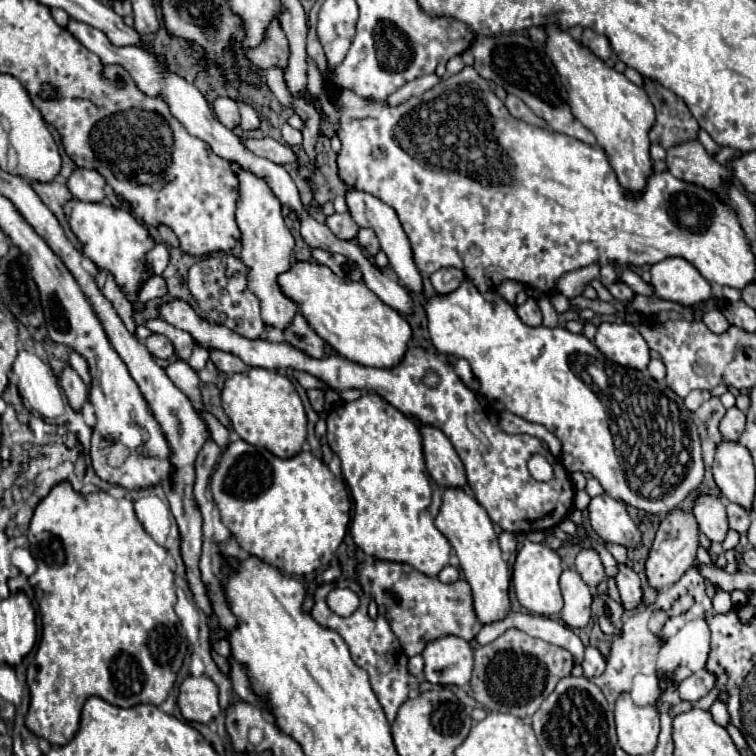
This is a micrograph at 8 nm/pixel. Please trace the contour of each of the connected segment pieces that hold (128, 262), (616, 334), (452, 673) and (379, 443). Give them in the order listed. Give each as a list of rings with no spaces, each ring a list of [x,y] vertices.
[[[75,198],[65,204],[65,216],[73,234],[83,246],[83,254],[91,258],[101,270],[111,272],[125,298],[133,304],[133,310],[141,312],[145,304],[137,300],[137,294],[141,286],[153,276],[147,262],[147,252],[155,246],[155,240],[147,226],[141,224],[129,210],[115,208],[105,202],[81,202]]]
[[[603,322],[597,328],[595,346],[613,362],[625,368],[645,370],[651,356],[649,346],[639,334],[639,330],[631,324],[611,324]]]
[[[459,636],[431,640],[423,650],[425,680],[443,686],[463,686],[471,678],[473,650]]]
[[[375,392],[363,394],[353,402],[343,402],[335,408],[333,414],[337,416],[327,416],[327,440],[331,450],[341,460],[343,478],[355,500],[355,516],[351,524],[355,544],[365,554],[371,554],[379,560],[405,562],[427,576],[437,576],[441,568],[449,564],[451,544],[433,524],[433,520],[437,518],[437,508],[441,508],[443,490],[435,486],[433,478],[425,470],[419,426]]]

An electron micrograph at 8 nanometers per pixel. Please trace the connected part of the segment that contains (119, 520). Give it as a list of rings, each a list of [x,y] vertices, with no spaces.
[[[61,482],[55,488],[51,488],[51,492],[37,504],[35,514],[31,518],[31,526],[29,526],[29,550],[37,562],[37,572],[29,578],[29,584],[33,586],[35,598],[39,602],[39,612],[41,612],[41,642],[35,654],[35,662],[33,666],[29,666],[27,670],[27,686],[31,690],[31,706],[27,712],[27,728],[35,734],[41,736],[45,740],[49,740],[53,746],[63,746],[67,744],[75,732],[77,732],[77,720],[81,714],[81,708],[85,704],[85,700],[89,696],[99,696],[103,700],[107,700],[113,706],[121,706],[121,708],[131,708],[137,704],[155,704],[159,706],[169,690],[175,684],[177,672],[183,666],[183,658],[187,654],[187,642],[185,636],[179,628],[179,618],[173,610],[173,606],[177,601],[175,591],[175,574],[169,570],[169,566],[165,564],[167,558],[167,550],[163,546],[159,546],[141,526],[141,522],[135,516],[133,510],[133,500],[127,498],[113,498],[107,492],[93,492],[93,494],[81,494],[77,490],[73,490],[73,486],[69,482]]]

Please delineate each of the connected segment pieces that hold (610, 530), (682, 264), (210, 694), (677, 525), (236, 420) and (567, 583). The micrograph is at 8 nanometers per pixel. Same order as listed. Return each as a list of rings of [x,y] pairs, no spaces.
[[[609,494],[591,500],[589,522],[603,542],[619,544],[635,550],[641,548],[643,544],[643,532],[629,516],[625,504],[621,500],[611,498]]]
[[[667,258],[651,266],[651,284],[661,300],[681,306],[697,306],[707,300],[717,300],[711,284],[699,270],[683,258]]]
[[[187,676],[179,686],[179,708],[189,722],[211,722],[222,712],[215,682],[209,676]]]
[[[673,510],[665,516],[665,520],[661,522],[661,526],[657,530],[653,548],[651,548],[647,564],[645,564],[647,580],[653,588],[661,590],[663,586],[675,584],[683,576],[683,572],[695,564],[695,554],[697,554],[697,546],[699,546],[697,534],[699,534],[699,528],[697,528],[697,522],[691,512]]]
[[[249,368],[247,372],[229,376],[221,392],[221,404],[233,424],[233,430],[245,442],[267,448],[279,458],[291,458],[301,450],[307,436],[305,410],[295,386],[281,372]]]
[[[565,568],[561,574],[561,592],[565,606],[561,610],[561,618],[569,628],[585,628],[591,620],[591,588],[579,578],[575,570]]]

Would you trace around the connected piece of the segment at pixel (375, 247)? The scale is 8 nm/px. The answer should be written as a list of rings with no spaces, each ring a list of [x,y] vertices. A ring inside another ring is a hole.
[[[361,228],[359,234],[357,234],[357,240],[361,244],[361,248],[365,248],[369,254],[377,254],[379,252],[379,240],[377,240],[377,234],[371,230],[371,228]]]

